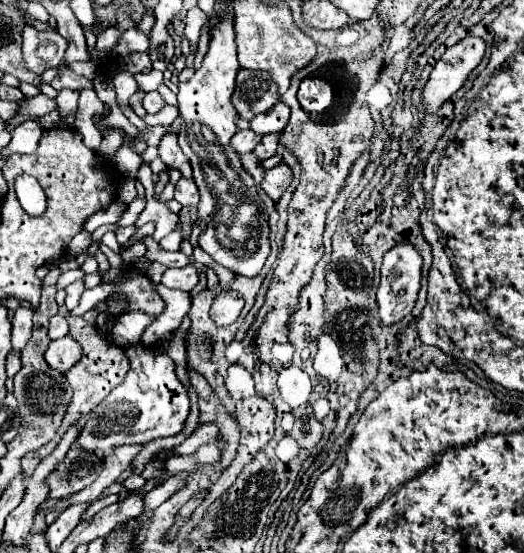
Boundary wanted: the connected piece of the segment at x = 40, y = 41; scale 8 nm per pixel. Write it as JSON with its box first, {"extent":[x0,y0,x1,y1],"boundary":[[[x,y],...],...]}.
{"extent":[22,29,68,75],"boundary":[[[24,29],[22,33],[24,43],[24,61],[26,67],[38,75],[42,75],[46,69],[56,67],[64,59],[64,51],[68,47],[68,41],[58,31],[36,31],[36,29]]]}

